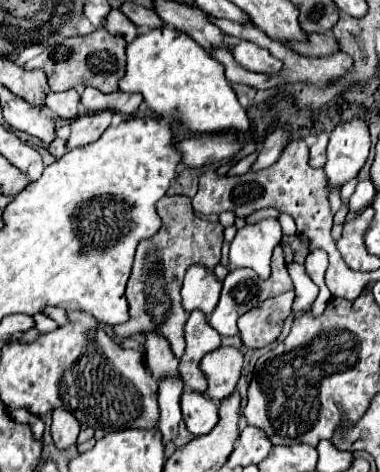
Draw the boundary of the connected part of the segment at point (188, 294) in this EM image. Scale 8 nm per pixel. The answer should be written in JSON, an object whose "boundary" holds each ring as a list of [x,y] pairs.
{"boundary":[[[191,266],[183,280],[181,304],[187,314],[191,314],[193,310],[201,310],[205,316],[209,316],[217,306],[219,292],[221,282],[215,280],[213,270],[205,270],[203,266]]]}

